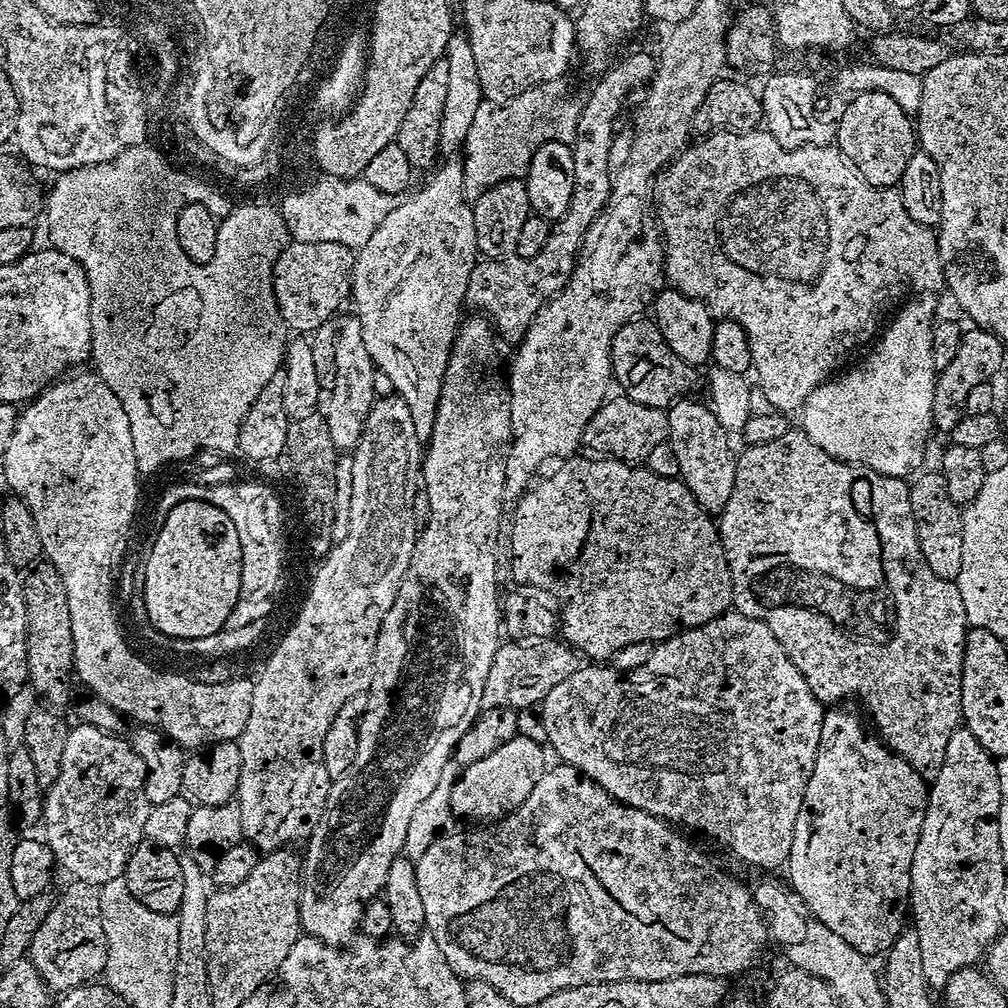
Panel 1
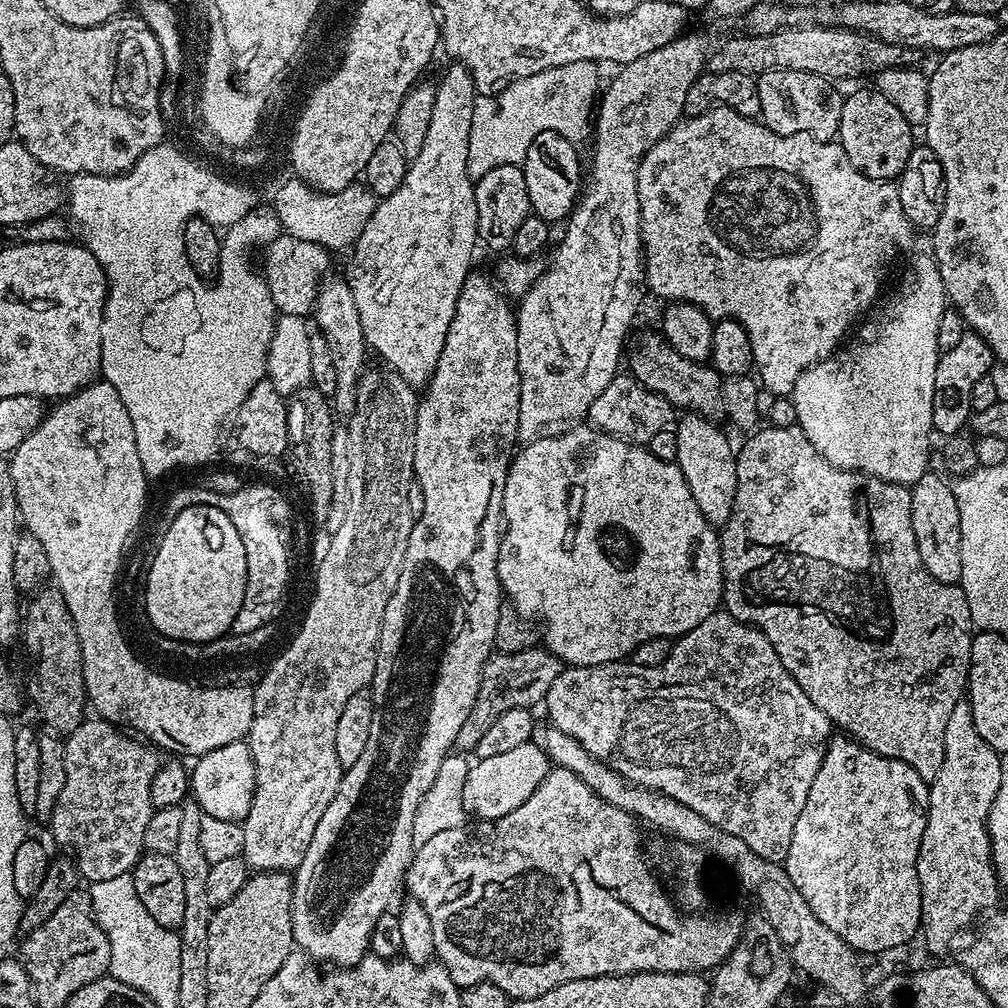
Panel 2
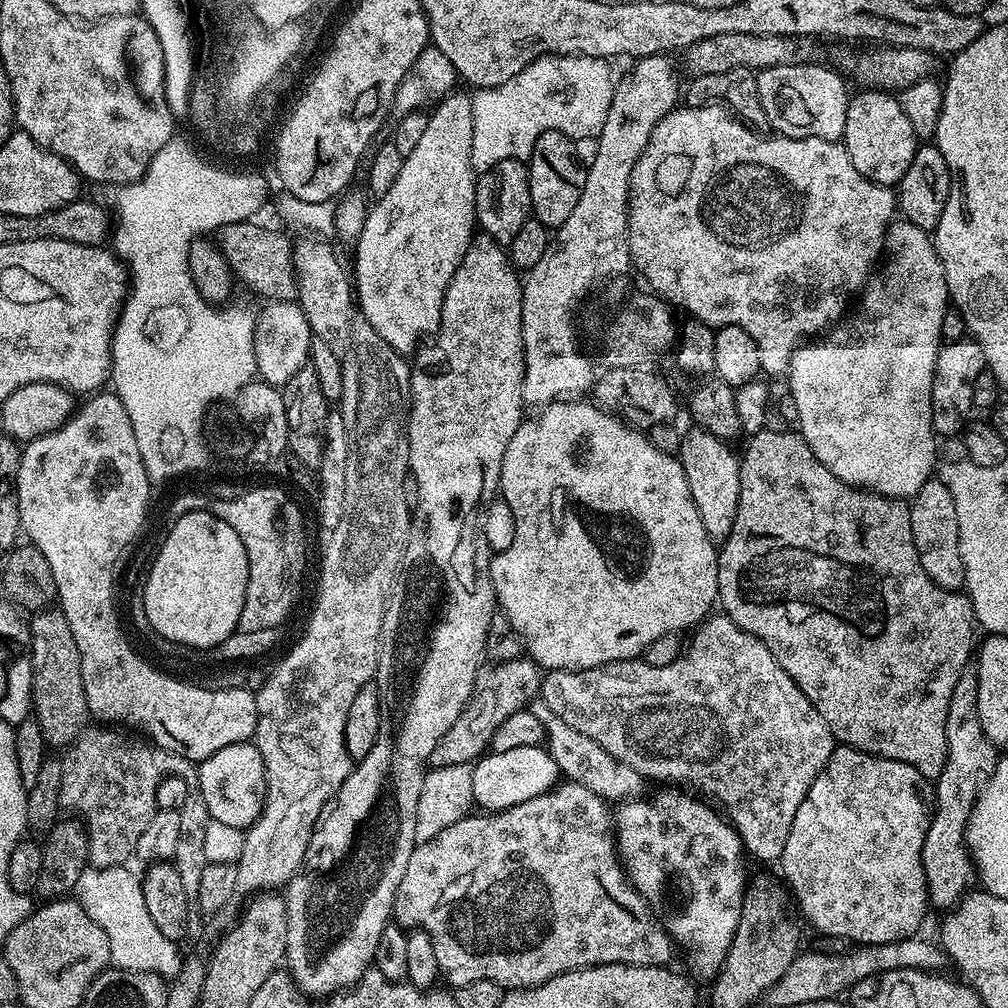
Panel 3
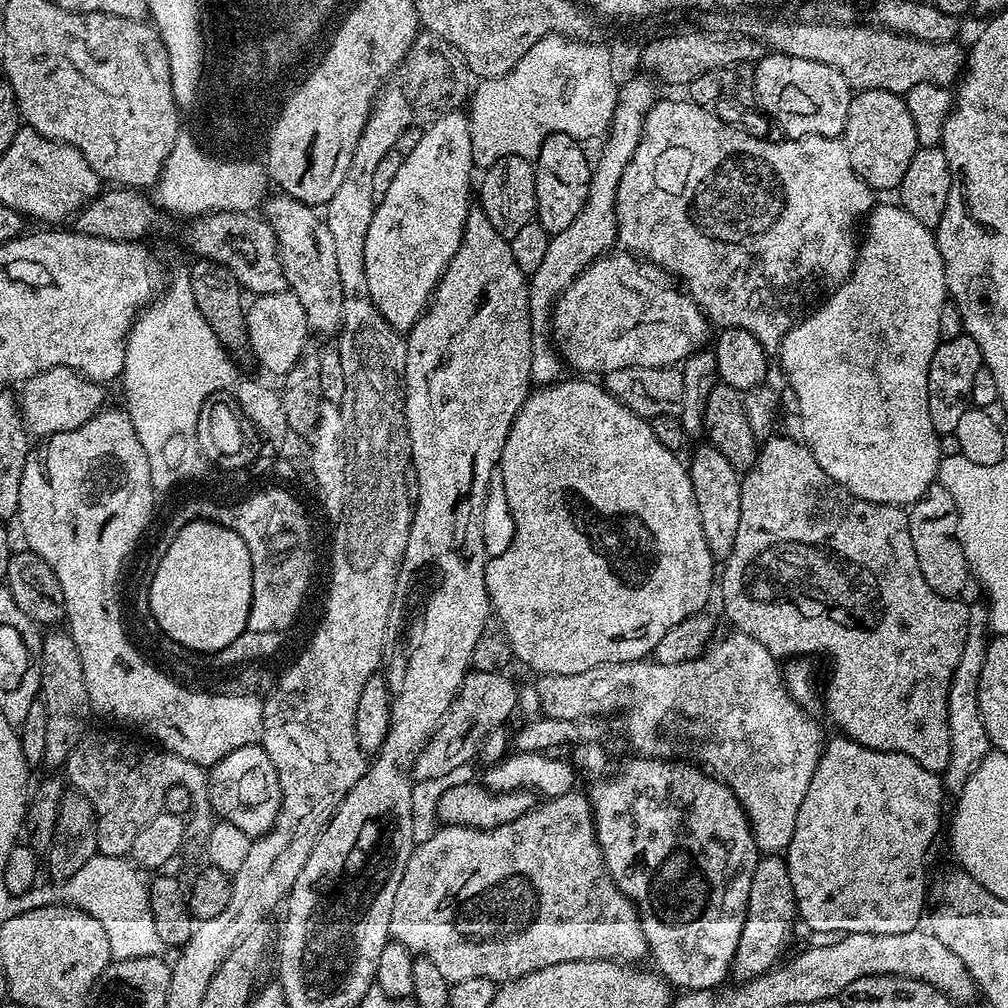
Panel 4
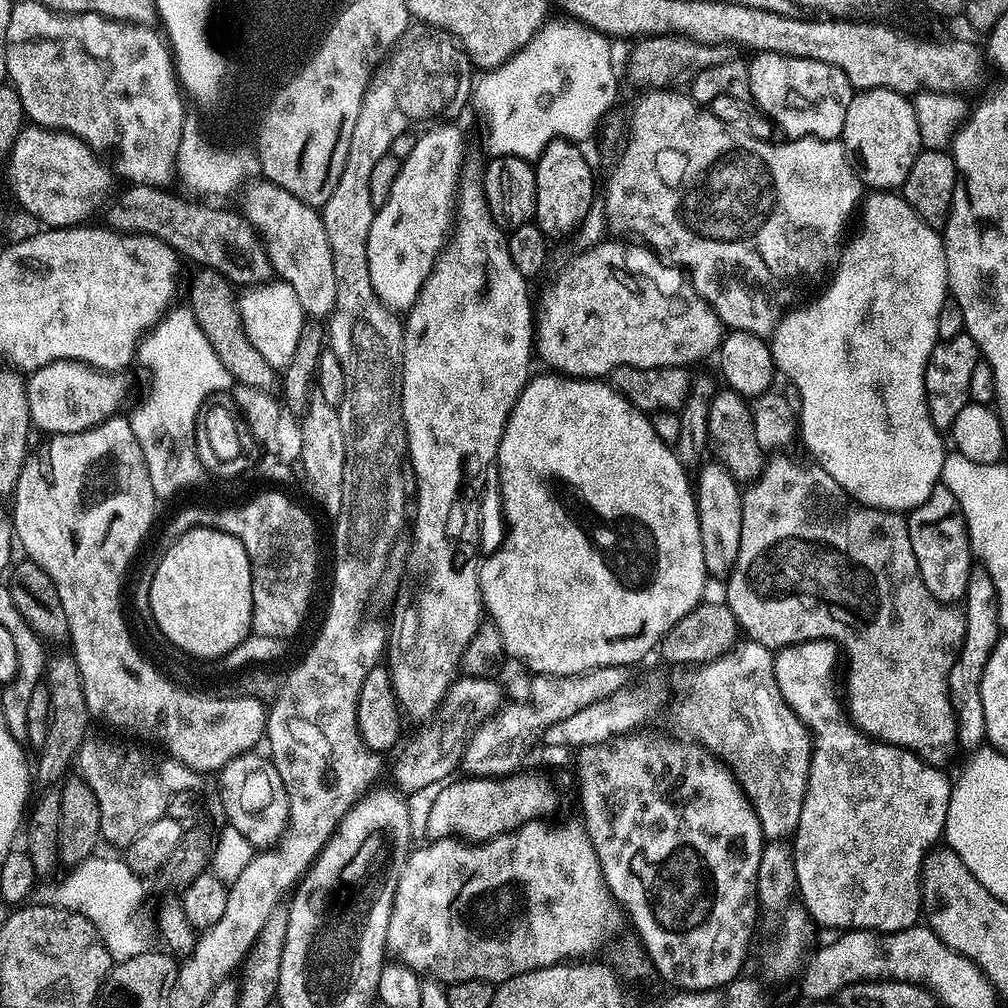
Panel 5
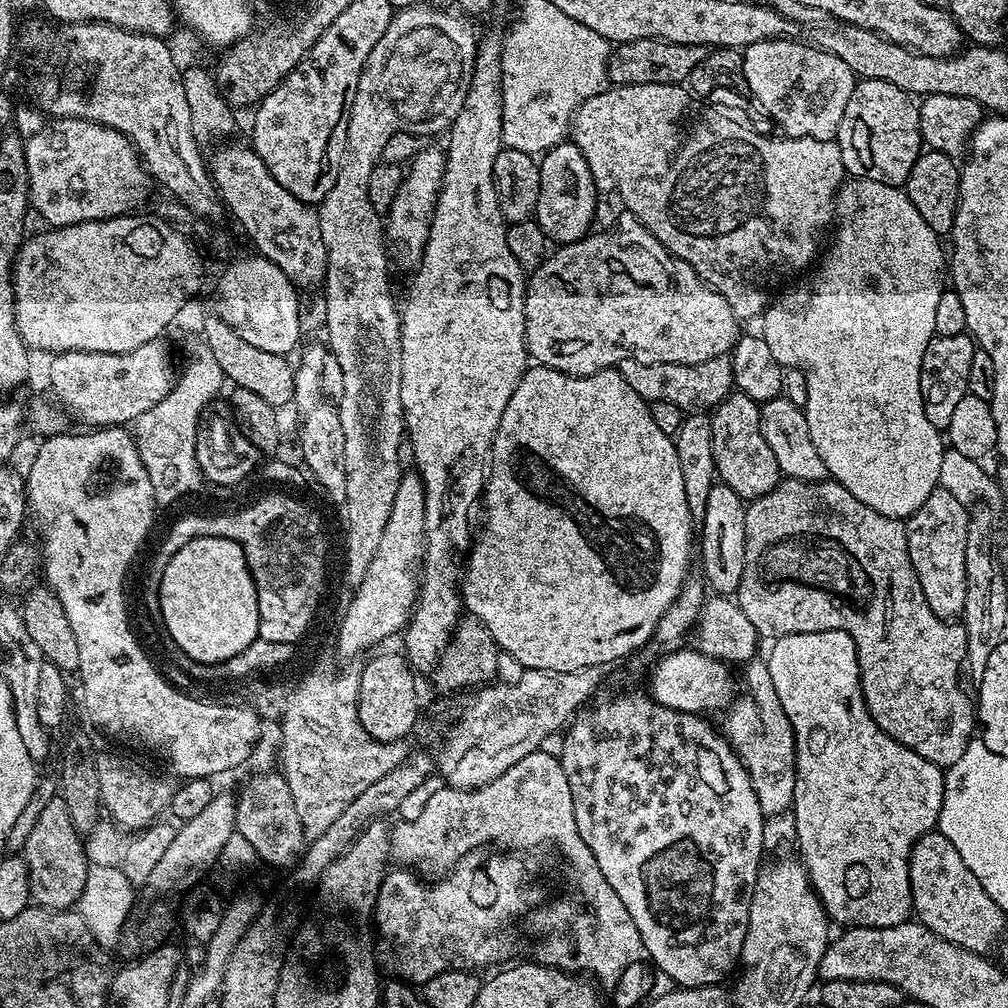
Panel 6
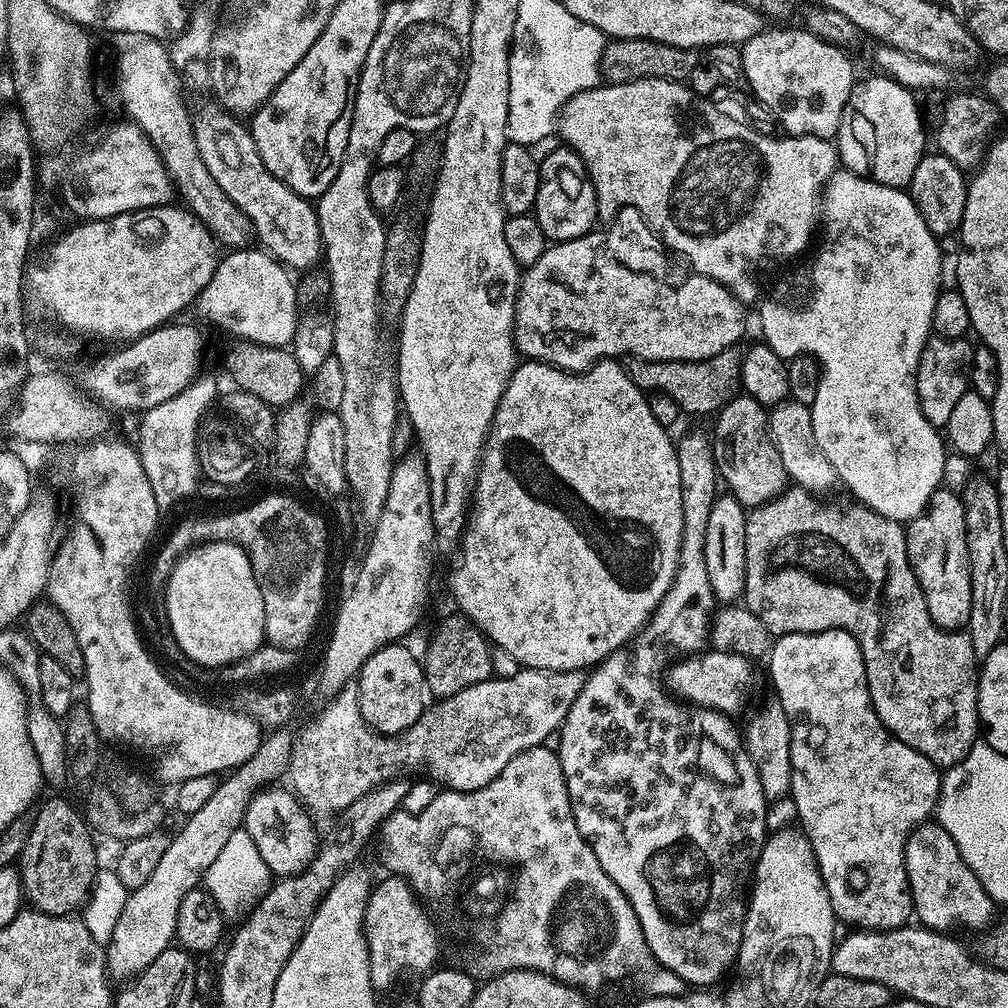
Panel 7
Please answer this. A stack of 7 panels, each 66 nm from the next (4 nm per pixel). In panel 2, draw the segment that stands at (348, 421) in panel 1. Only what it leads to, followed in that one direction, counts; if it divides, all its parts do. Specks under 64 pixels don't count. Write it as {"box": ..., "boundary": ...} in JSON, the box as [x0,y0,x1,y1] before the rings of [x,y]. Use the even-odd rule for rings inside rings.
{"box":[314,279,366,414],"boundary":[[[325,279],[320,285],[316,296],[314,317],[319,335],[326,338],[326,346],[330,346],[330,362],[334,362],[336,375],[336,391],[334,393],[334,408],[337,413],[350,414],[356,405],[356,384],[366,371],[364,352],[366,345],[362,334],[362,318],[358,318],[358,306],[354,306],[354,294],[350,294],[347,279]]]}

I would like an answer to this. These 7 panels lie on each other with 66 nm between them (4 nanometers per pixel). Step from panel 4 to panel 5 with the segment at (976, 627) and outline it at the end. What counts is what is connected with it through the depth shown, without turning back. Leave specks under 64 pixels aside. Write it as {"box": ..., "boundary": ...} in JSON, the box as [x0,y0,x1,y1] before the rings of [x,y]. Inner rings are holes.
{"box":[948,567,1002,750],"boundary":[[[973,567],[962,601],[962,611],[966,622],[966,634],[958,658],[954,666],[950,666],[948,693],[956,715],[957,745],[961,749],[975,750],[986,740],[986,714],[982,714],[982,670],[986,670],[986,662],[990,662],[990,654],[1002,635],[996,587],[987,568]]]}

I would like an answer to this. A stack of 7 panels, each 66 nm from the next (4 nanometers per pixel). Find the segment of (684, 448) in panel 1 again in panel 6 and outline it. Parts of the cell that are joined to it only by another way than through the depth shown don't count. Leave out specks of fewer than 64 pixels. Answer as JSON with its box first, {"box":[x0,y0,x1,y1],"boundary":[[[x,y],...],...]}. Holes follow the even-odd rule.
{"box":[698,482,746,598],"boundary":[[[717,482],[710,490],[710,499],[706,502],[706,518],[698,528],[698,560],[700,556],[700,564],[704,567],[702,576],[706,581],[707,587],[718,596],[732,598],[735,597],[736,591],[740,589],[742,566],[746,562],[745,507],[746,502],[744,499],[738,494],[734,494],[734,490],[730,490],[730,486],[726,486],[723,482]]]}

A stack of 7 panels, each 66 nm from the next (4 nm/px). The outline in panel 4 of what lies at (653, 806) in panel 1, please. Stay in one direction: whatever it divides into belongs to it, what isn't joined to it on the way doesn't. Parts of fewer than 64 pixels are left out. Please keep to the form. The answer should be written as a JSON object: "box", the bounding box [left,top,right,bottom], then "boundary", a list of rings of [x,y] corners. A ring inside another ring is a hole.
{"box":[535,633,826,854],"boundary":[[[729,633],[709,644],[698,658],[681,664],[658,664],[647,659],[603,664],[582,670],[582,674],[541,675],[535,685],[541,695],[543,715],[559,720],[600,718],[603,712],[615,708],[625,710],[630,700],[636,700],[640,716],[664,716],[680,704],[684,692],[696,692],[696,688],[712,688],[708,692],[712,700],[716,696],[720,700],[740,700],[744,712],[748,712],[748,732],[752,732],[760,752],[728,752],[728,760],[716,764],[715,775],[740,799],[752,824],[756,847],[764,854],[780,854],[792,840],[794,822],[798,822],[802,798],[810,790],[810,778],[814,778],[826,736],[788,692],[777,657],[746,633]]]}

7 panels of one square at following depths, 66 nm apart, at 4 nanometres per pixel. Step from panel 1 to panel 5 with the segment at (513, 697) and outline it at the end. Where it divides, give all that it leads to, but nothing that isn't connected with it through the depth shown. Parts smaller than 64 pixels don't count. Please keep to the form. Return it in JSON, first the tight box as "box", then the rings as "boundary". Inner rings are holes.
{"box":[391,675,502,794],"boundary":[[[461,675],[453,680],[438,711],[429,719],[433,720],[428,724],[428,748],[424,748],[424,740],[420,736],[414,737],[408,745],[405,743],[399,749],[400,757],[392,764],[391,783],[404,794],[435,783],[443,785],[453,775],[451,772],[461,767],[464,745],[467,744],[469,735],[488,720],[501,704],[502,693],[495,679]]]}

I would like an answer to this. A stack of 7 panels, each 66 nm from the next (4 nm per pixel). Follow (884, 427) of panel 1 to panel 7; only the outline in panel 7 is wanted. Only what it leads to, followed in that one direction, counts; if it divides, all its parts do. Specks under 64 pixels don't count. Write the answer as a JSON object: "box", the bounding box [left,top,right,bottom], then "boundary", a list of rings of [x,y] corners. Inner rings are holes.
{"box":[760,170,942,485],"boundary":[[[837,170],[826,181],[822,189],[822,232],[820,249],[813,254],[812,260],[800,264],[789,276],[784,276],[768,292],[768,297],[760,304],[760,332],[763,343],[774,350],[784,361],[789,362],[795,356],[804,353],[819,360],[820,382],[811,405],[814,422],[814,438],[818,438],[818,446],[822,446],[822,454],[826,454],[830,466],[834,466],[837,481],[844,485],[848,481],[848,392],[913,392],[916,389],[916,371],[920,355],[932,330],[932,315],[936,296],[942,290],[940,284],[940,244],[941,241],[930,230],[926,230],[926,222],[922,222],[922,214],[918,214],[918,206],[914,206],[911,195],[907,191],[882,186],[865,176],[859,176],[847,170]]]}

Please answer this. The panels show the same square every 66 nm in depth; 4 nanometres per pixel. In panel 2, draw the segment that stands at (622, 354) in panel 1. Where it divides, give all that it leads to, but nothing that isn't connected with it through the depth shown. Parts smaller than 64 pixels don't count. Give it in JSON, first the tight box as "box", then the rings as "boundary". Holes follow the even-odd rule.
{"box":[626,331,725,418],"boundary":[[[659,331],[644,332],[633,344],[631,341],[626,364],[627,367],[628,364],[632,367],[629,368],[630,374],[638,383],[662,394],[662,398],[671,402],[673,409],[709,418],[720,418],[725,415],[724,399],[722,398],[724,380],[720,373],[707,363],[682,358],[682,354],[678,354],[678,350],[674,350],[664,341]]]}

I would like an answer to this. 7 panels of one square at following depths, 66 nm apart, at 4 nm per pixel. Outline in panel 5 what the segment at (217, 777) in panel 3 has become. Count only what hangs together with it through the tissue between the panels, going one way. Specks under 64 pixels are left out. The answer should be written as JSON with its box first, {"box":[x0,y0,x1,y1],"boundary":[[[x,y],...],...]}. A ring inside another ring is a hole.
{"box":[218,750,288,850],"boundary":[[[253,750],[235,757],[218,772],[220,777],[220,800],[224,803],[227,823],[242,838],[252,844],[253,849],[263,850],[279,844],[288,829],[288,795],[278,770],[267,755],[259,756]]]}

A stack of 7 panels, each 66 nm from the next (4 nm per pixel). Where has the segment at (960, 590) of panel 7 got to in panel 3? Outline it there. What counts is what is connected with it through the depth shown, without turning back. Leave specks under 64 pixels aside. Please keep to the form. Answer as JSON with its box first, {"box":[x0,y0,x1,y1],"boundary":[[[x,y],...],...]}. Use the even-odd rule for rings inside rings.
{"box":[910,478,964,590],"boundary":[[[930,478],[916,491],[910,500],[910,526],[914,530],[914,546],[918,550],[918,562],[922,562],[922,570],[930,574],[930,578],[938,586],[960,590],[964,588],[964,567],[960,553],[958,538],[958,514],[954,510],[954,498],[950,498],[950,490],[938,478]]]}

